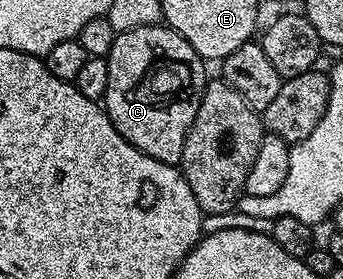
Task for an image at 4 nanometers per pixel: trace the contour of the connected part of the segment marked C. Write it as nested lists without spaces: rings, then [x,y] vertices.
[[[154,24],[118,33],[113,50],[109,50],[105,59],[109,66],[109,86],[101,104],[115,129],[137,150],[149,154],[149,158],[178,165],[203,89],[209,83],[209,75],[203,69],[205,62],[197,50],[172,28]]]

